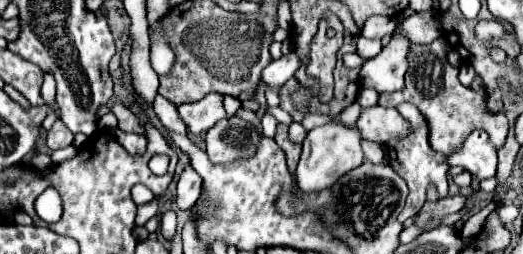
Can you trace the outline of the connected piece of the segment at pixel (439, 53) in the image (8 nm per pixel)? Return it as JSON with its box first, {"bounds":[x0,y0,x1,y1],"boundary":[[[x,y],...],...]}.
{"bounds":[379,38,507,156],"boundary":[[[437,38],[431,44],[411,44],[409,56],[407,56],[409,70],[405,74],[405,88],[399,92],[393,92],[393,94],[379,94],[379,104],[389,106],[389,108],[397,106],[399,102],[415,104],[427,120],[431,148],[445,156],[449,156],[463,142],[463,138],[475,128],[483,128],[491,136],[491,142],[495,144],[495,148],[503,146],[503,140],[507,138],[507,120],[499,118],[497,114],[491,116],[485,110],[485,94],[483,92],[473,92],[471,88],[461,86],[461,82],[457,78],[459,68],[449,64],[447,52],[449,52],[449,48],[443,38]]]}

